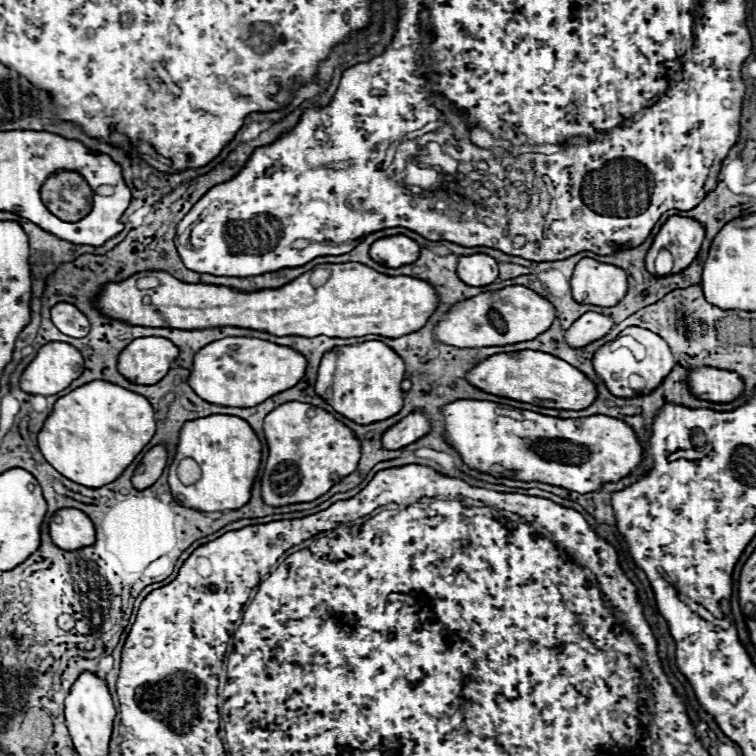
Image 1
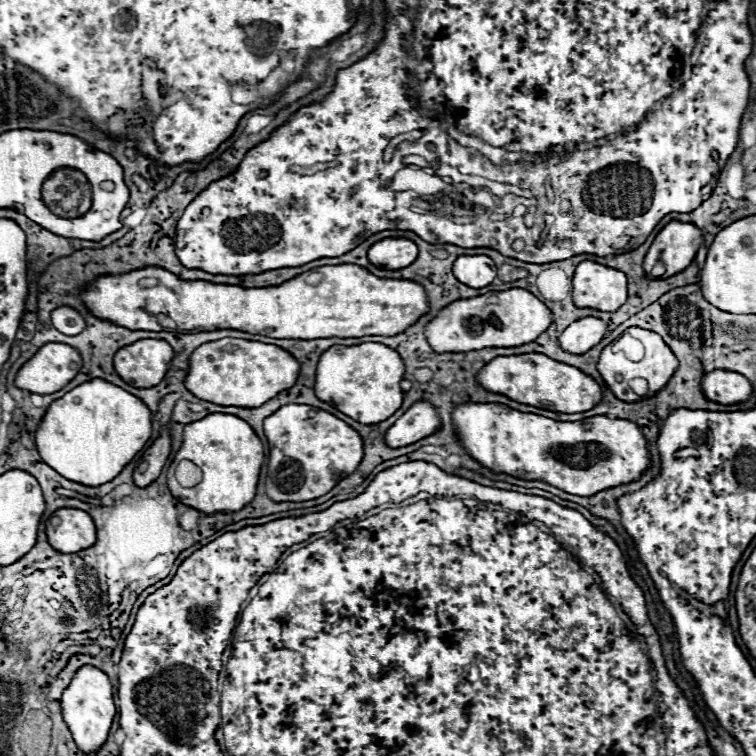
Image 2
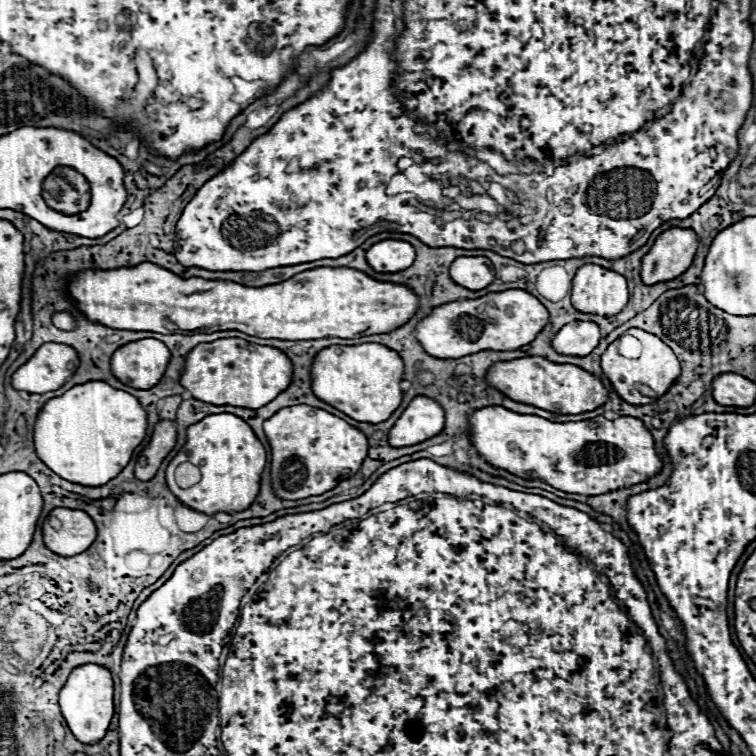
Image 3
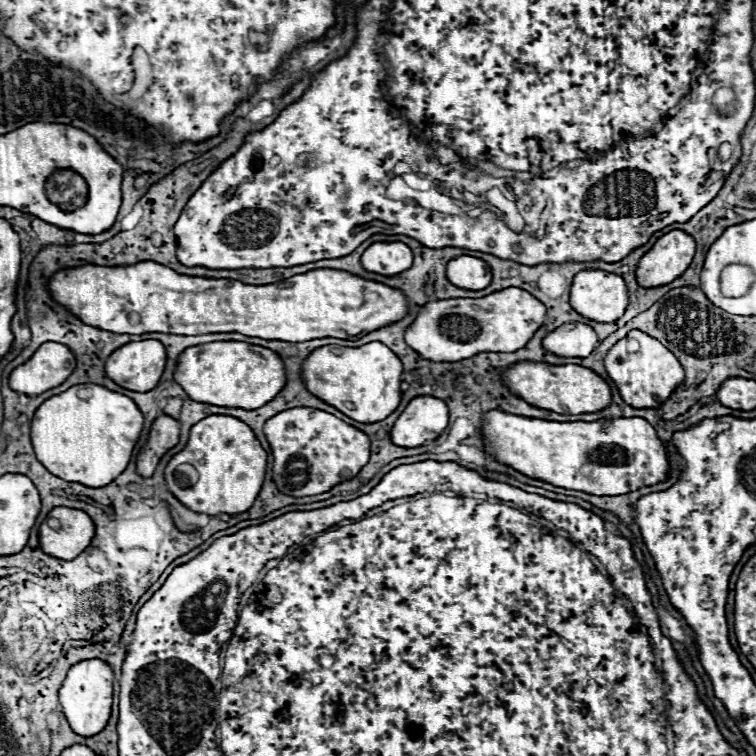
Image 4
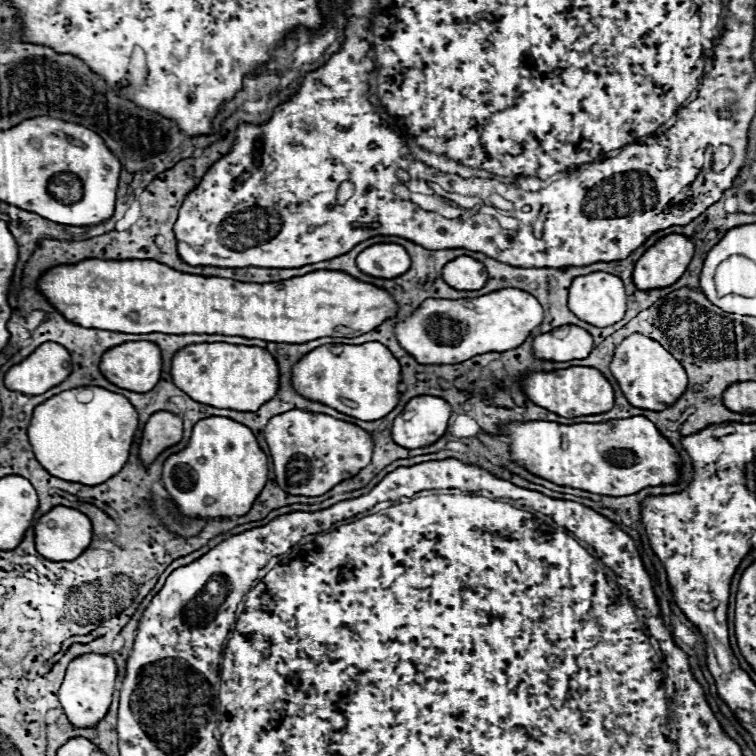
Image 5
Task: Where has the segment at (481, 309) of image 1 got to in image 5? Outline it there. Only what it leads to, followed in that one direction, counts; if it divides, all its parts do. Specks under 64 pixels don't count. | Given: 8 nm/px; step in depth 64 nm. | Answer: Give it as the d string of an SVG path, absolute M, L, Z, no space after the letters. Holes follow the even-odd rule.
M506 288L480 298L424 300L410 318L394 326L398 344L418 364L460 364L486 352L506 352L518 348L544 316L538 300L522 290Z

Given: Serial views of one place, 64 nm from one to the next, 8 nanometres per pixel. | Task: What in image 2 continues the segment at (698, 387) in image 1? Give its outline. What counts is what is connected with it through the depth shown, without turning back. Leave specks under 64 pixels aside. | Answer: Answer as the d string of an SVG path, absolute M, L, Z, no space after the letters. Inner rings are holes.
M716 370L702 376L702 392L718 404L740 404L752 394L752 384L738 372Z

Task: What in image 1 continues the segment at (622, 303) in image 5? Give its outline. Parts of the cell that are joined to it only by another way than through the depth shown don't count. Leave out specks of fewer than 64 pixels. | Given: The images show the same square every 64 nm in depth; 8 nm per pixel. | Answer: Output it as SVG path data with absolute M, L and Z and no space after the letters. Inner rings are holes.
M582 258L572 274L572 296L578 304L616 306L626 296L626 272L612 264Z

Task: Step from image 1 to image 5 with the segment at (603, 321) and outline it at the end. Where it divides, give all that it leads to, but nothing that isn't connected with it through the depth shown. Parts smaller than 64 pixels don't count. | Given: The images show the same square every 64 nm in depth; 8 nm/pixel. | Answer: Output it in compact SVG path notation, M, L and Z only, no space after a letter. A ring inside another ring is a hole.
M560 326L540 336L534 336L532 354L542 360L582 360L592 352L592 336L578 326Z

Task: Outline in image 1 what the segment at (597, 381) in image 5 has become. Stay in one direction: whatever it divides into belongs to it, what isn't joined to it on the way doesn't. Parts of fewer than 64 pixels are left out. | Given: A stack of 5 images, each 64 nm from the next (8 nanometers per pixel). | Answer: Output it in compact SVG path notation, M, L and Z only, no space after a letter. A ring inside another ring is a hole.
M522 350L512 354L494 354L474 366L468 372L468 382L476 388L512 398L518 402L528 402L542 408L554 408L554 410L584 410L592 400L596 400L596 386L592 380L588 380L578 368L570 366L568 362L536 350Z

